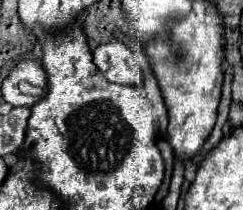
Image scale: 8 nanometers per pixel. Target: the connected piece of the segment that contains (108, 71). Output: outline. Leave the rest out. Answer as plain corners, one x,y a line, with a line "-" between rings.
121,41
99,45
93,51
93,63
111,83
119,85
143,85
143,71
135,53

